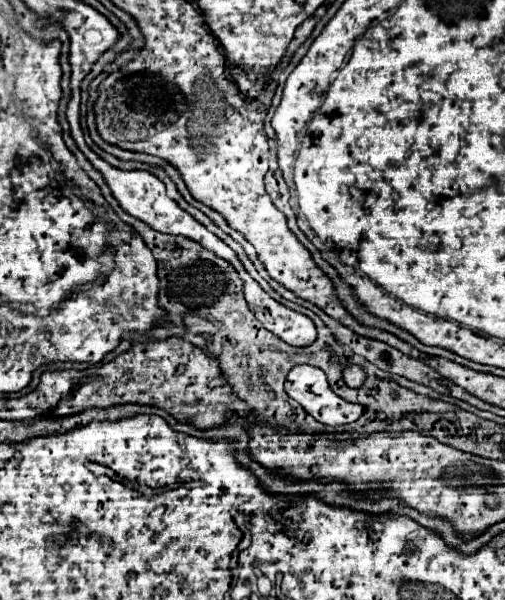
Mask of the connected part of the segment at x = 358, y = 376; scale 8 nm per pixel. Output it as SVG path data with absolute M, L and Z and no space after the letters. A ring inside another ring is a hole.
M348 367L348 371L344 373L344 381L350 385L350 387L360 387L362 381L364 381L364 373L360 367Z

